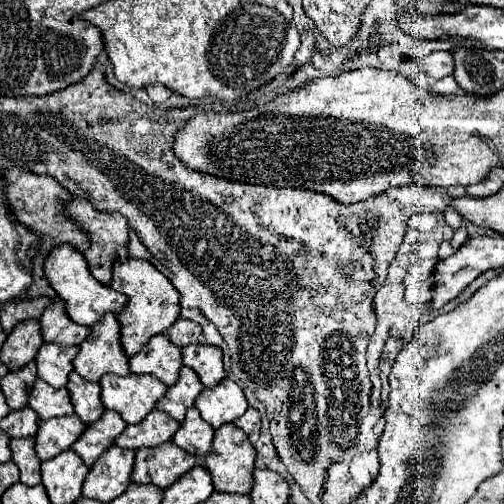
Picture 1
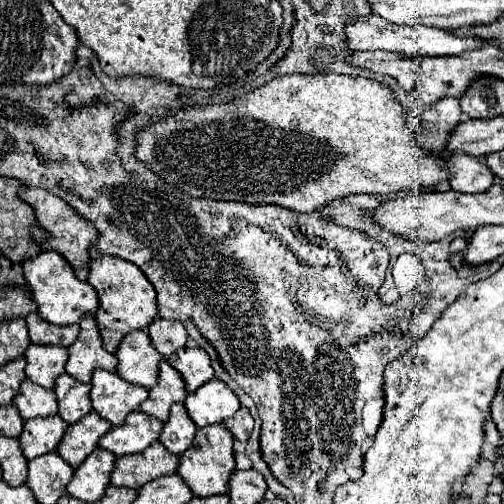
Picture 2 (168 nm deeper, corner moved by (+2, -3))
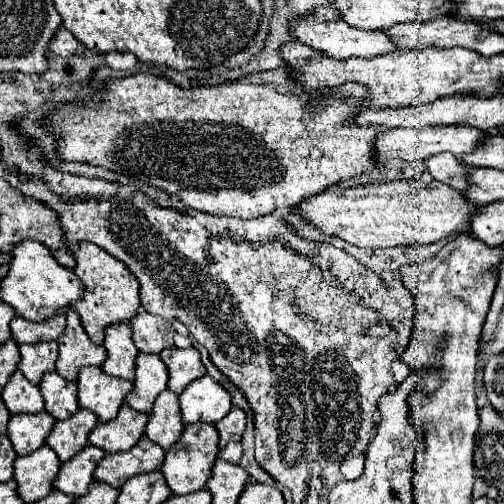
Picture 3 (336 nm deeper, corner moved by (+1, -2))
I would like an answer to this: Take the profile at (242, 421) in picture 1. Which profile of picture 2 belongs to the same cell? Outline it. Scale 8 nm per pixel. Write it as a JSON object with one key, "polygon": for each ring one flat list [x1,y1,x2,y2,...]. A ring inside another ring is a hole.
{"polygon":[[239,408,239,412,235,412,223,424,225,424,225,428,231,430,233,438,237,438,239,442,247,442,247,438,251,436,251,430,253,430,253,418,247,408]]}

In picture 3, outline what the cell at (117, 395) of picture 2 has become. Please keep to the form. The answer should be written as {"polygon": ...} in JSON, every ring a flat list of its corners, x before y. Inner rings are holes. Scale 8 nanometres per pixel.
{"polygon":[[86,367,78,375,78,403,98,415,100,421,110,421,134,389,132,381,110,377,102,367]]}

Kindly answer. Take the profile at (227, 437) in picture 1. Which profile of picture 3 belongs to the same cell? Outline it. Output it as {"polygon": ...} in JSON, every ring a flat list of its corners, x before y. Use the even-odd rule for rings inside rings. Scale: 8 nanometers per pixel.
{"polygon":[[212,423,186,425,180,441,166,453,166,459,162,463,162,473,164,473,166,483,172,489,172,493,188,495,188,493,204,489,208,479,212,477,212,469,214,469,214,463,218,459,218,453,220,453,218,431]]}

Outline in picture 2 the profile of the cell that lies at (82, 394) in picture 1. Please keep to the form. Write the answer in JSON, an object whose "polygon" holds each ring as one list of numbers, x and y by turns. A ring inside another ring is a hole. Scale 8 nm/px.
{"polygon":[[61,374,55,382,55,396,59,404,59,416,67,424,75,424,81,420,87,412,91,412,91,400,89,400,89,384,77,382,75,378,69,378,69,374]]}

